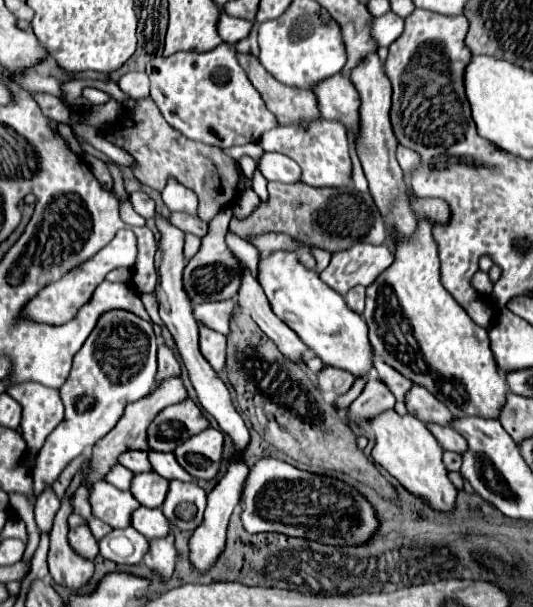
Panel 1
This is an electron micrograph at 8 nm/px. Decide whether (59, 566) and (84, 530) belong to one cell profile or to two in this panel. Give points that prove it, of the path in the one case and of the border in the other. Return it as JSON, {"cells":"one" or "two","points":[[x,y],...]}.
{"cells":"two","points":[[69,528],[68,541],[72,549],[78,555],[93,560]]}

